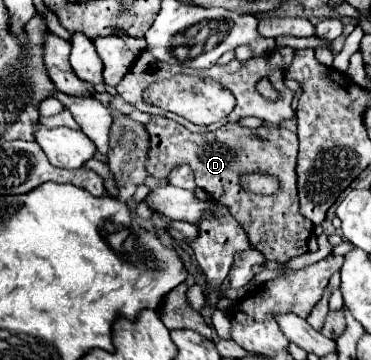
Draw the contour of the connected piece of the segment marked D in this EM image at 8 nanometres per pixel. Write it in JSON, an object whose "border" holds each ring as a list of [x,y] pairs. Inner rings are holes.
{"border":[[[152,117],[146,127],[152,139],[146,169],[152,177],[168,179],[170,171],[176,165],[188,163],[194,171],[196,185],[210,193],[214,201],[224,203],[232,211],[236,221],[246,229],[250,245],[264,253],[268,261],[284,263],[290,257],[308,251],[312,221],[306,221],[306,217],[302,217],[298,211],[298,191],[294,177],[294,165],[298,155],[296,133],[270,125],[262,125],[252,131],[240,127],[238,123],[226,123],[224,127],[210,133],[192,133],[184,125],[166,117]],[[254,135],[260,135],[264,139],[254,139]],[[244,171],[264,171],[276,175],[282,185],[280,193],[274,197],[260,197],[240,189],[238,175]]]}

